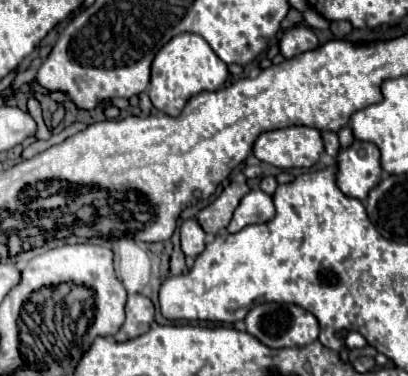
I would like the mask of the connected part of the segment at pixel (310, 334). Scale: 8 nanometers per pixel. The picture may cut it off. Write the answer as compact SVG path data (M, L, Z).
M259 304L245 316L245 324L249 334L269 348L303 348L319 336L317 318L295 304Z

